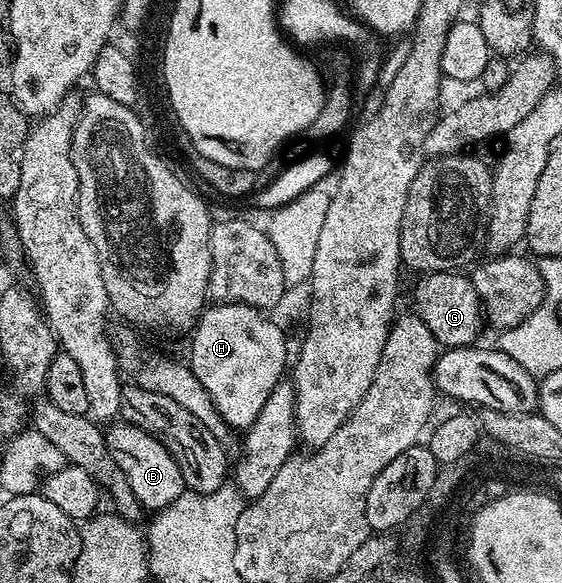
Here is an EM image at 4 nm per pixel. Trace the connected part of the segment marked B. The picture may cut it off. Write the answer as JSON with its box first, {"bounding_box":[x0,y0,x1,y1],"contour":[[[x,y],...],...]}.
{"bounding_box":[104,420,187,511],"contour":[[[117,420],[104,431],[104,435],[115,464],[123,468],[127,476],[127,484],[131,484],[135,498],[146,511],[166,510],[187,490],[183,476],[179,472],[179,464],[175,464],[171,452],[167,452],[165,445],[155,436],[151,436],[151,432],[130,422]]]}

